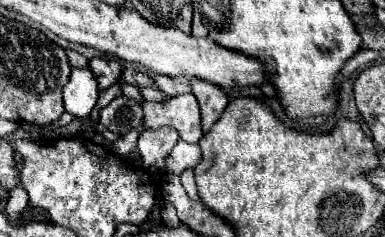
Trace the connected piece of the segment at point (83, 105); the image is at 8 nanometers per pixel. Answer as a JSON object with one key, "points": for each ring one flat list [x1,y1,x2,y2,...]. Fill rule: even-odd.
{"points":[[72,68,70,82,62,90,66,112,76,118,86,118,96,106,100,88,96,84,96,76,88,72,88,68]]}

